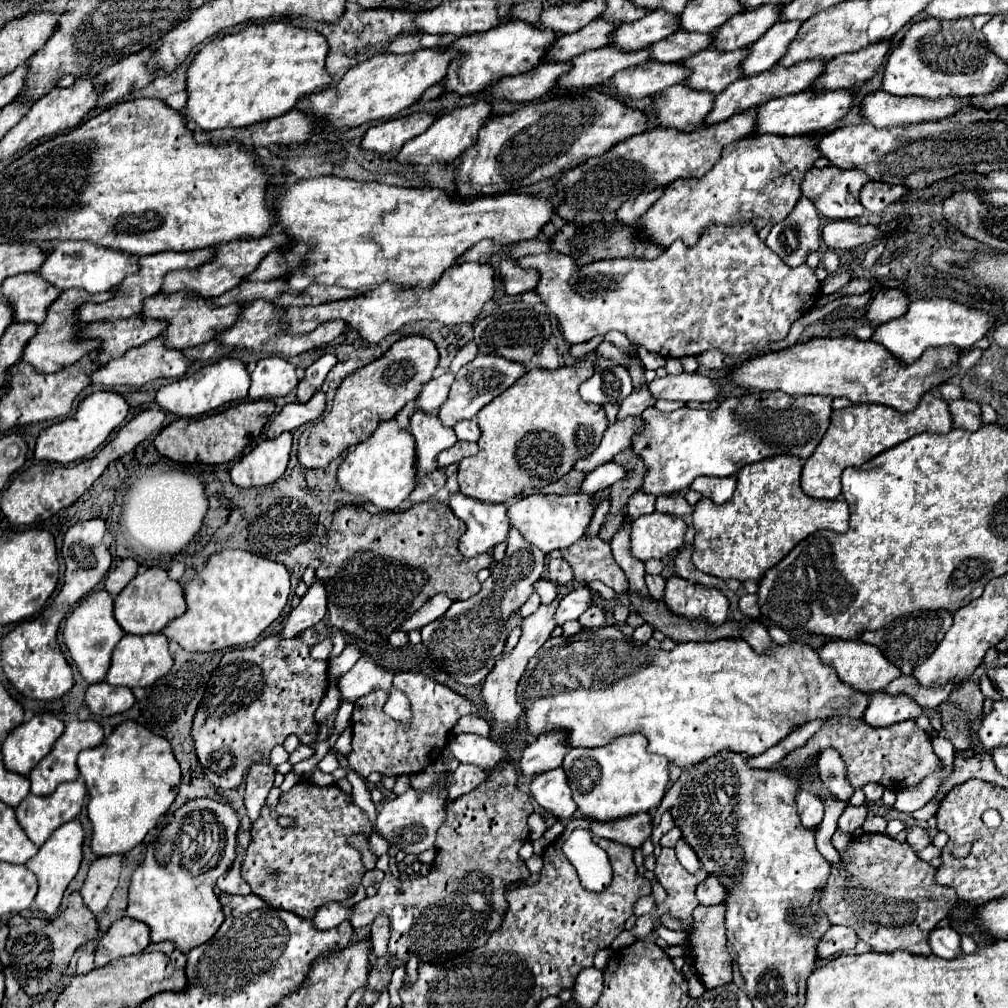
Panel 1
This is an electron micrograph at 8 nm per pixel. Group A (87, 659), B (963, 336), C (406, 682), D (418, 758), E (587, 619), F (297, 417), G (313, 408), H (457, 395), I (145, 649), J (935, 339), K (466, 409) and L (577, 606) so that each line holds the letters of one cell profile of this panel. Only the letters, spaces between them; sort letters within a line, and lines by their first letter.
A
B J
C D
E
F G
H K
I
L

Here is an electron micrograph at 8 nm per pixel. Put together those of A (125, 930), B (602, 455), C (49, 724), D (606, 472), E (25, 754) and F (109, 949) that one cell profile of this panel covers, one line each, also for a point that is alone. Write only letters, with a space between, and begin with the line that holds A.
A F
B
C E
D

